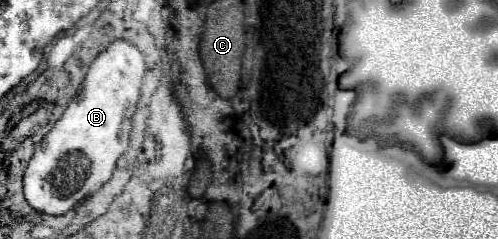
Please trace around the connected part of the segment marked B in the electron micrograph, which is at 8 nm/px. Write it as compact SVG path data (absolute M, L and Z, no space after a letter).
M114 40L88 68L80 92L44 136L24 172L24 196L32 208L44 214L66 214L110 180L118 158L128 148L132 114L138 104L144 78L144 56L126 42Z

